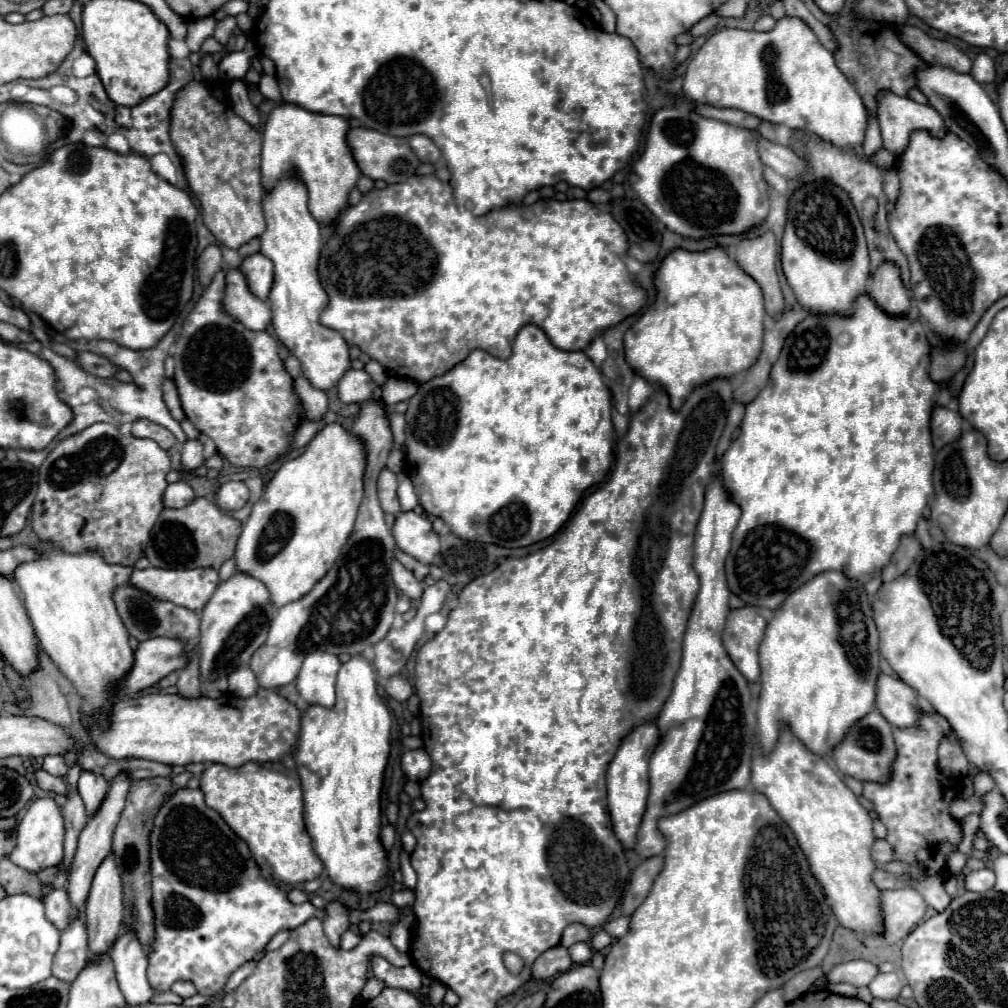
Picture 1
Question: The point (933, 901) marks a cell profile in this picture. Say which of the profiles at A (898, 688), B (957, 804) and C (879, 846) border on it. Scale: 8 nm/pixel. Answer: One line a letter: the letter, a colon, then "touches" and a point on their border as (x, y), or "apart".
A: touches (909, 725)
B: touches (950, 812)
C: touches (891, 848)

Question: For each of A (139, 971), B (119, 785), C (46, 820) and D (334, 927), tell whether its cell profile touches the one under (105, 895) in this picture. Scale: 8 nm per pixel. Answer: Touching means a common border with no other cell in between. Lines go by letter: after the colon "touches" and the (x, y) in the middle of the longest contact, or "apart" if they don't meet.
A: touches (114, 942)
B: touches (92, 880)
C: apart
D: apart

